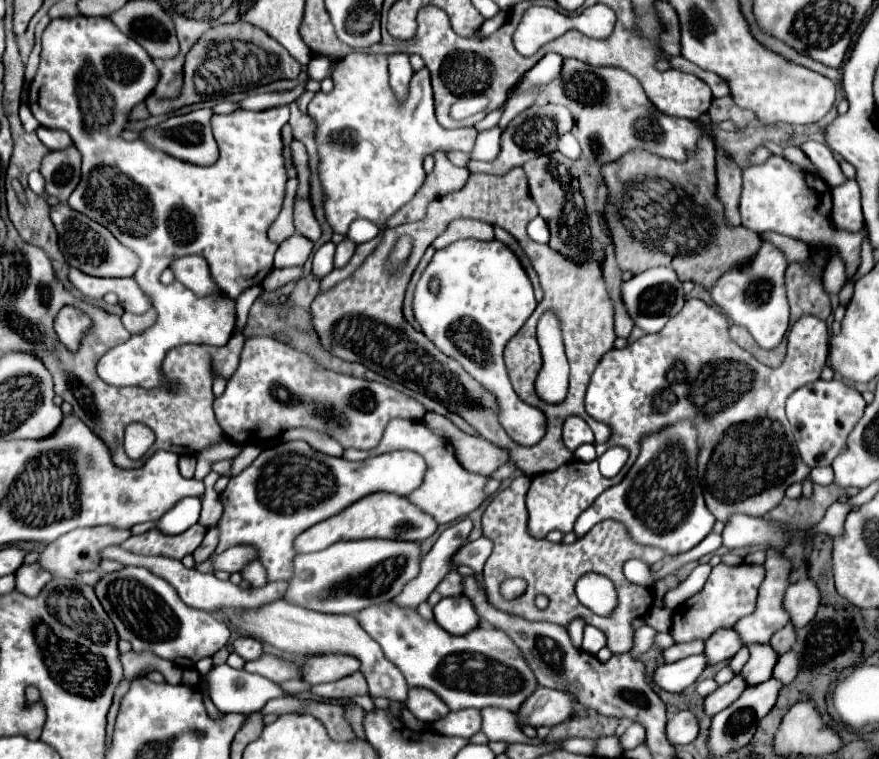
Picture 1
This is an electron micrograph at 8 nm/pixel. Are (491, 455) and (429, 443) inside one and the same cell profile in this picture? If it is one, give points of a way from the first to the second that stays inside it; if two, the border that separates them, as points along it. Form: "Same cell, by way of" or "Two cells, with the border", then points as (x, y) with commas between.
Two cells, with the border (425, 425), (430, 431), (433, 431), (433, 434), (448, 440), (453, 445), (455, 458), (457, 458), (459, 464), (465, 470), (469, 471)

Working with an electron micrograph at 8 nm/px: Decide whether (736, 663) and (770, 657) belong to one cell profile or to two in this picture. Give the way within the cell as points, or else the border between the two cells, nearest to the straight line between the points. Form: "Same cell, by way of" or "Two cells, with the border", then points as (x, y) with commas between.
Two cells, with the border (739, 675), (741, 673), (741, 670), (743, 669), (743, 666), (747, 663), (747, 660), (749, 660), (750, 658), (750, 652), (748, 647)

